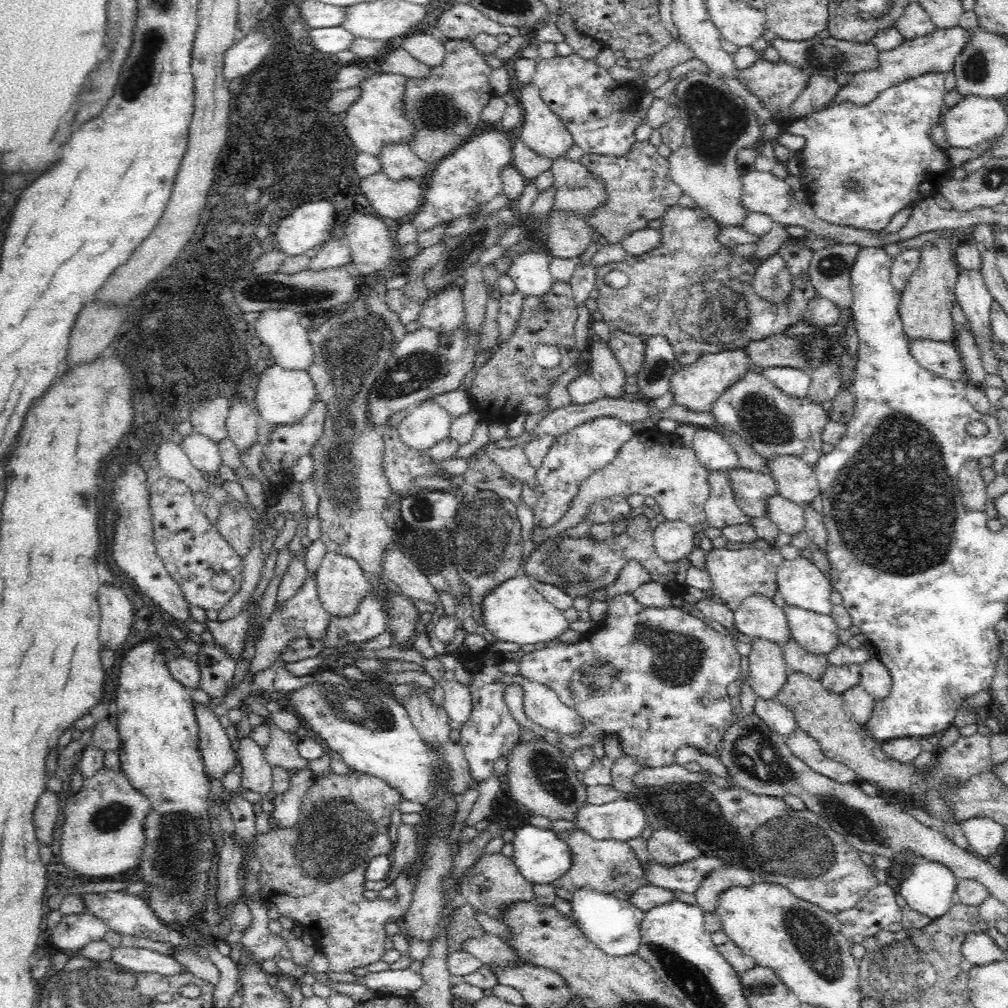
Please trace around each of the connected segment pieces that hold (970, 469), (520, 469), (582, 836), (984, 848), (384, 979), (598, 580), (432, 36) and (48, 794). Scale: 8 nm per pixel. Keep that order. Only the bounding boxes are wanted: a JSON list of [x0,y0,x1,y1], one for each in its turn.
[[959,460,987,512],[481,444,537,491],[552,827,649,900],[961,817,1006,859],[358,968,423,994],[522,515,690,599],[401,28,444,68],[34,788,62,843]]

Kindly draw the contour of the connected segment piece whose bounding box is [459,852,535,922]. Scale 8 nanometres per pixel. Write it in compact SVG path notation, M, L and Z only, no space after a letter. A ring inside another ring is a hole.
M501 852L481 854L480 858L477 858L477 863L468 868L466 876L460 880L459 893L466 898L473 908L500 922L502 922L502 912L508 904L530 902L530 900L535 899L533 885L518 873L513 861L510 861L510 858Z

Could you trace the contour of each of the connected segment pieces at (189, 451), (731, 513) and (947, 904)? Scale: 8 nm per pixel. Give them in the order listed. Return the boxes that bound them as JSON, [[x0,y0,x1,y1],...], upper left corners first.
[[181,432,222,483],[704,472,748,528],[900,859,958,921]]

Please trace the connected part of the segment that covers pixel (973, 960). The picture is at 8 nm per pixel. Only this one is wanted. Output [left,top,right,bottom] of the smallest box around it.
[961,931,1005,967]

